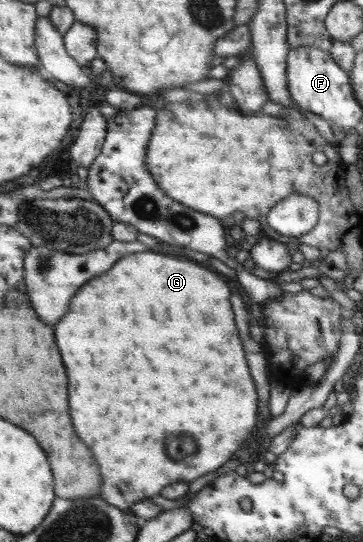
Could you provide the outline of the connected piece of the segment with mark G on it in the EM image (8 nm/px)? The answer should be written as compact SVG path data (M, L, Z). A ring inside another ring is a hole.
M146 251L146 253L136 253L136 255L126 257L126 261L118 261L118 265L114 265L110 273L104 273L102 277L96 277L94 281L90 281L90 285L86 285L86 289L82 289L82 293L74 297L72 323L70 323L70 313L66 313L66 317L62 317L62 321L54 327L58 329L58 347L62 349L62 357L66 357L66 369L70 369L70 395L72 395L74 425L78 425L78 433L82 433L82 441L86 441L86 445L94 449L94 455L98 457L98 465L102 465L102 477L106 477L106 485L102 485L100 496L126 513L131 513L132 507L138 501L160 494L164 487L176 481L191 483L207 475L207 472L216 472L218 467L223 466L228 461L228 457L232 457L232 453L246 441L246 437L256 425L258 395L250 379L246 361L244 361L244 351L242 351L242 343L234 325L234 315L232 315L228 297L230 295L228 295L226 283L212 271L204 269L202 265L188 259L178 259L178 257L174 259L170 255Z

